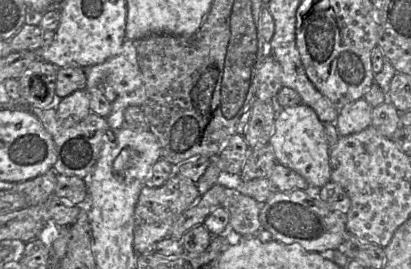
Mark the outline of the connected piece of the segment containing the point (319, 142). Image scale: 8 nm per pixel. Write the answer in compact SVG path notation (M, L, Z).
M300 103L279 108L269 145L274 151L277 163L300 174L313 191L317 191L331 180L330 147L324 123L308 105Z

